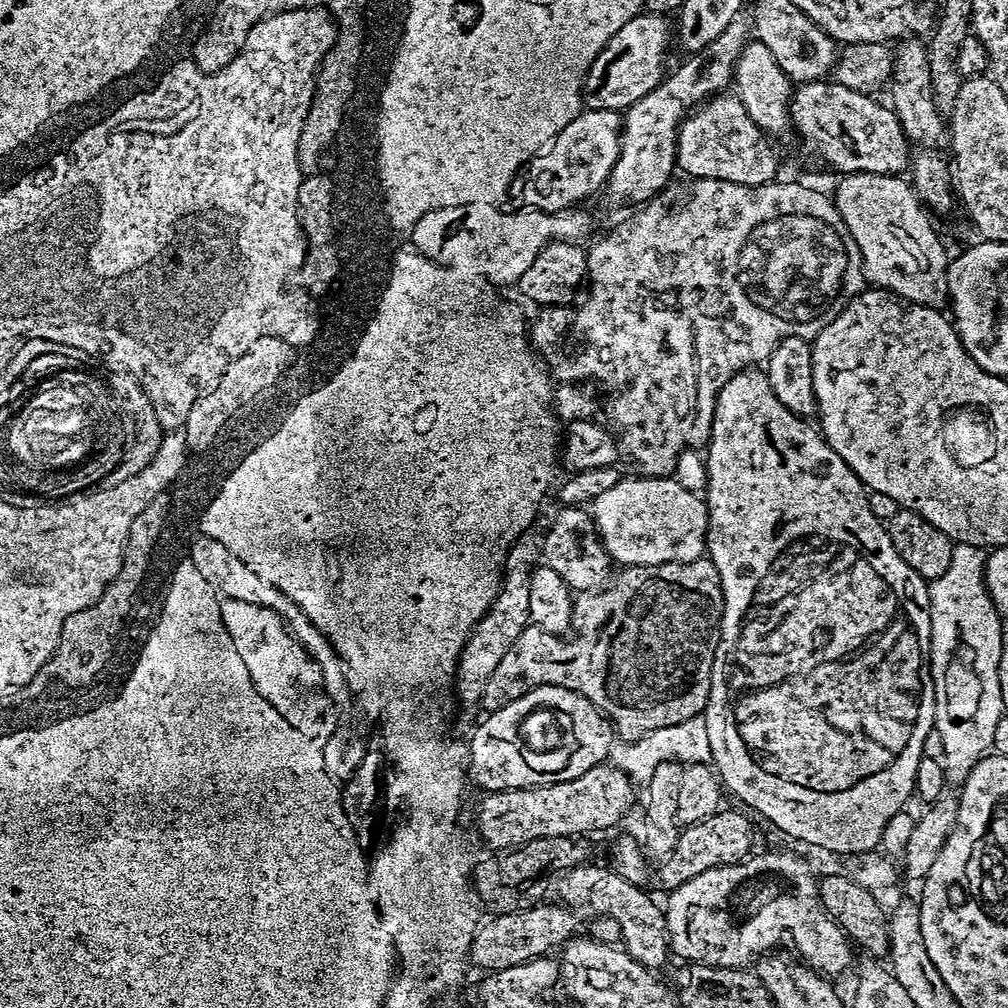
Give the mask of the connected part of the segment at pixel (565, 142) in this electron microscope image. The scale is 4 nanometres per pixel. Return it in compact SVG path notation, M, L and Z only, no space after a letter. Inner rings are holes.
M581 110L556 137L552 139L547 149L532 157L523 169L516 173L512 181L510 193L517 200L517 205L538 212L567 212L575 209L579 200L592 196L596 191L607 185L610 174L614 170L614 162L618 162L620 153L620 130L622 127L621 113L614 110Z

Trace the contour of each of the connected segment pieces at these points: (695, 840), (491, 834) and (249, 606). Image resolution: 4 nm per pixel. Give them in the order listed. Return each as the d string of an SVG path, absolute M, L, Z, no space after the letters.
M721 810L702 822L687 825L681 831L674 850L659 865L660 880L665 889L682 886L682 882L690 882L690 878L698 878L698 874L706 874L706 870L717 868L720 864L736 864L753 851L752 824L743 816L745 813L740 812Z
M605 762L597 768L585 768L578 778L570 782L540 784L536 788L519 788L505 792L490 792L483 797L484 805L476 812L476 832L489 844L492 850L511 850L520 848L526 842L538 838L558 838L559 836L587 837L587 832L604 832L612 828L632 808L633 781L620 768Z
M226 598L221 599L221 606L228 640L245 663L256 691L282 714L282 718L286 718L296 732L305 732L316 722L324 708L324 698L318 688L320 674L313 658L281 617L268 607Z

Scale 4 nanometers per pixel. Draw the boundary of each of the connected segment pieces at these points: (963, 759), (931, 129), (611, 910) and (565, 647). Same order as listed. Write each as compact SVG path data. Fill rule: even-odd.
M953 543L950 562L946 572L931 581L928 589L930 598L930 650L928 658L932 665L934 690L940 688L940 727L944 756L942 763L948 784L963 785L964 779L974 770L981 756L991 749L994 742L994 726L998 718L1005 715L1006 706L1002 702L1002 690L998 670L1000 669L1000 651L1002 634L1000 633L1000 615L992 604L988 587L984 584L985 553L969 544ZM980 712L980 728L972 728L976 715Z
M904 38L895 45L892 54L892 100L890 107L896 113L909 141L920 146L936 146L939 140L946 136L946 120L942 110L934 102L934 90L930 86L930 66L928 65L928 50L923 39Z
M590 864L570 868L553 879L552 890L557 894L557 901L579 919L602 916L614 920L625 940L625 951L636 961L650 969L660 970L669 960L668 924L663 907L658 906L643 887L622 878L615 869Z
M701 558L681 564L630 564L619 571L607 586L575 597L571 631L576 632L576 637L573 640L535 626L524 628L514 638L514 646L502 654L502 662L494 666L494 674L490 674L480 695L479 707L485 713L502 710L514 698L522 698L522 694L547 684L582 694L582 698L592 702L612 721L615 735L624 742L641 740L654 730L678 726L678 722L703 713L710 694L720 615L724 612L718 570L711 560Z

